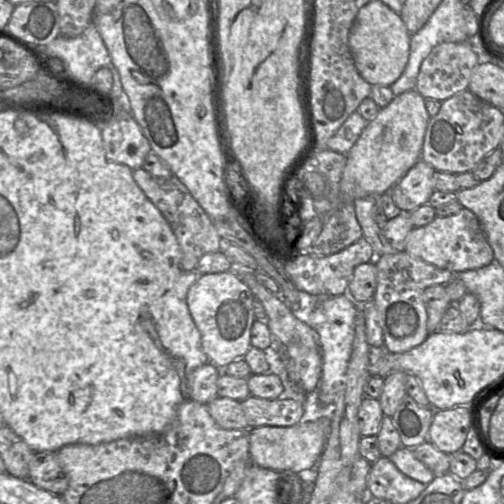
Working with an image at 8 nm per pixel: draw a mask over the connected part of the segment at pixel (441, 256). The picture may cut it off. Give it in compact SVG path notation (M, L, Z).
M464 207L457 214L436 216L429 224L413 228L401 247L408 254L453 273L480 269L494 260L493 250L477 216Z

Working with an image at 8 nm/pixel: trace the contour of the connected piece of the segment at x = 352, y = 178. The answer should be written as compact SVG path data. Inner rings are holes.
M416 89L394 96L387 106L380 108L376 116L367 122L347 154L347 162L340 180L341 203L353 203L355 199L363 197L379 197L391 191L408 170L421 159L423 139L429 119L425 98Z

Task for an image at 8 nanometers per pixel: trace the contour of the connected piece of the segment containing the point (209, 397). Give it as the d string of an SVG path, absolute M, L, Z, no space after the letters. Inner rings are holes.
M211 362L196 368L188 377L189 397L201 404L207 404L218 397L217 379L222 370Z

